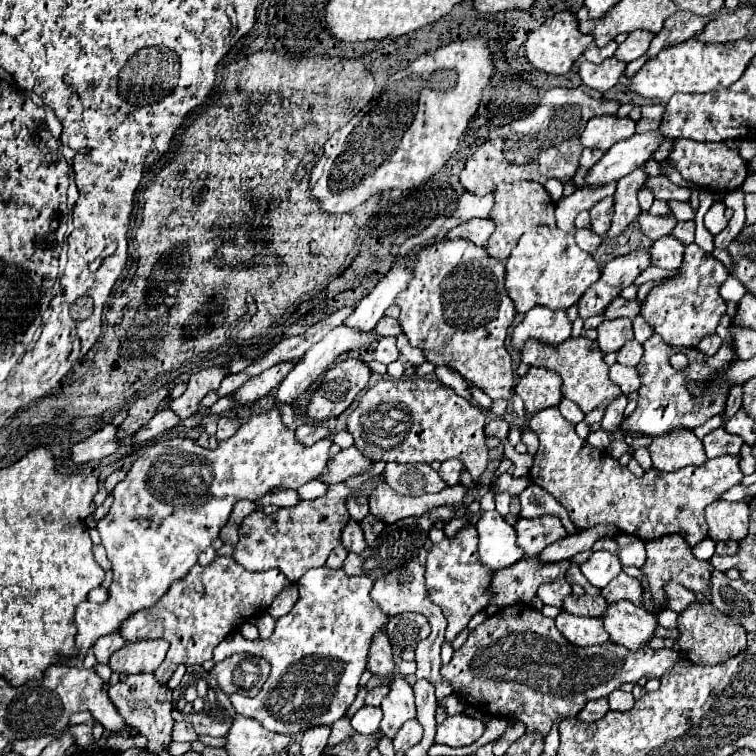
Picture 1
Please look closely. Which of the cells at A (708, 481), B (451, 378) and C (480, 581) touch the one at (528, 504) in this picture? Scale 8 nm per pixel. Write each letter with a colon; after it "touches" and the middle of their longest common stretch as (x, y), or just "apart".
A: touches (557, 502)
B: apart
C: apart

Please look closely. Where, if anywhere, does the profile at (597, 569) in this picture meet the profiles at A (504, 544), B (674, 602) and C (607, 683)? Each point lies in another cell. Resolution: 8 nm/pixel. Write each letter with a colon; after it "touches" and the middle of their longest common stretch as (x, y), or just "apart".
A: apart
B: apart
C: apart

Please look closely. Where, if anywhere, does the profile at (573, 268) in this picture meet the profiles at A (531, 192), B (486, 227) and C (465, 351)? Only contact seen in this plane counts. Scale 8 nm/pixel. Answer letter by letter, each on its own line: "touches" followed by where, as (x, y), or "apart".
A: touches (526, 232)
B: apart
C: touches (506, 290)

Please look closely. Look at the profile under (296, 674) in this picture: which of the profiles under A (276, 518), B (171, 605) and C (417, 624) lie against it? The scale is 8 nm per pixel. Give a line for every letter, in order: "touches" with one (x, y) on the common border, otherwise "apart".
A: touches (308, 570)
B: touches (220, 642)
C: touches (387, 623)

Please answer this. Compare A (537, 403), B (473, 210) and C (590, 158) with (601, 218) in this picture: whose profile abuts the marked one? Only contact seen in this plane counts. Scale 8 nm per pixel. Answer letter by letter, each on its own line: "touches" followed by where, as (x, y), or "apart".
A: apart
B: apart
C: apart

